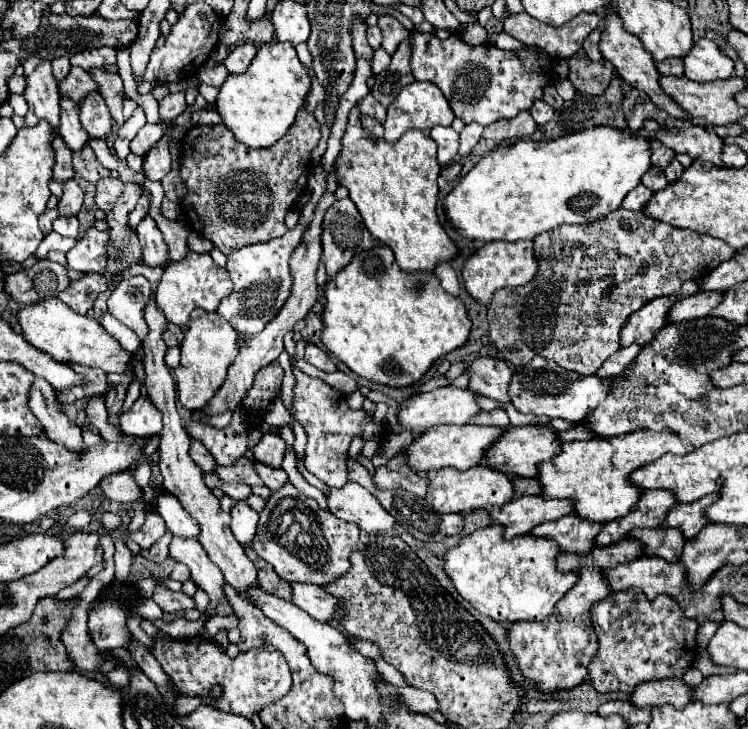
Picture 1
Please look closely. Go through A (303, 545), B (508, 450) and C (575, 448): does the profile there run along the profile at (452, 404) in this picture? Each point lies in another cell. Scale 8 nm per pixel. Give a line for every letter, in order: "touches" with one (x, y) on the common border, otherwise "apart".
A: apart
B: apart
C: apart

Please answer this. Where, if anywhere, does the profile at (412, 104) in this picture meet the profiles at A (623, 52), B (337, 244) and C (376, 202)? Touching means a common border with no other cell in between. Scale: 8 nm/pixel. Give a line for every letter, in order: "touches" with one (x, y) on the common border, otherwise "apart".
A: apart
B: apart
C: touches (404, 133)

